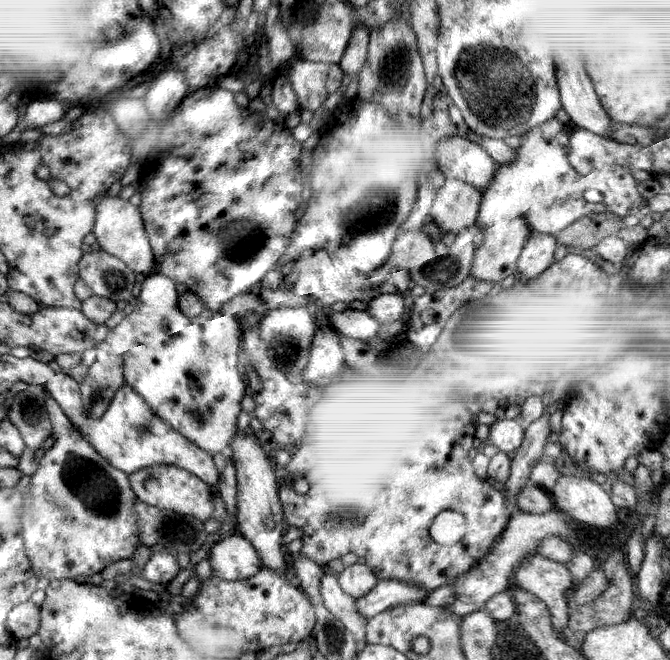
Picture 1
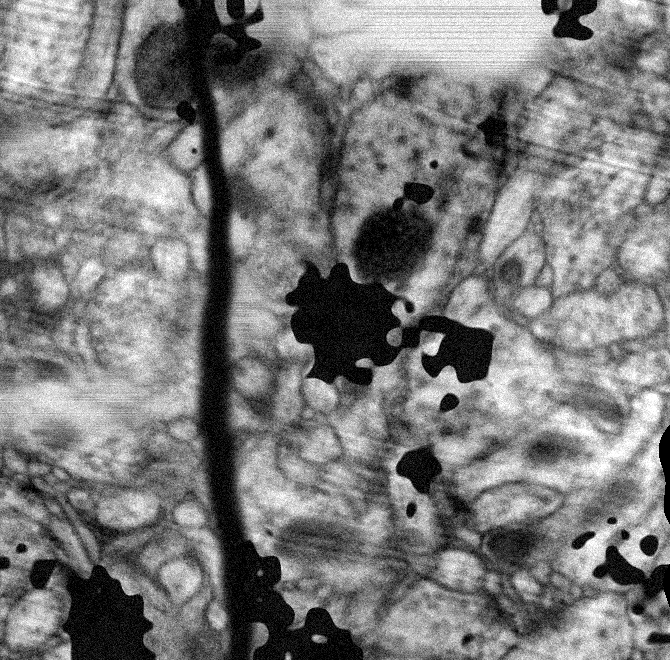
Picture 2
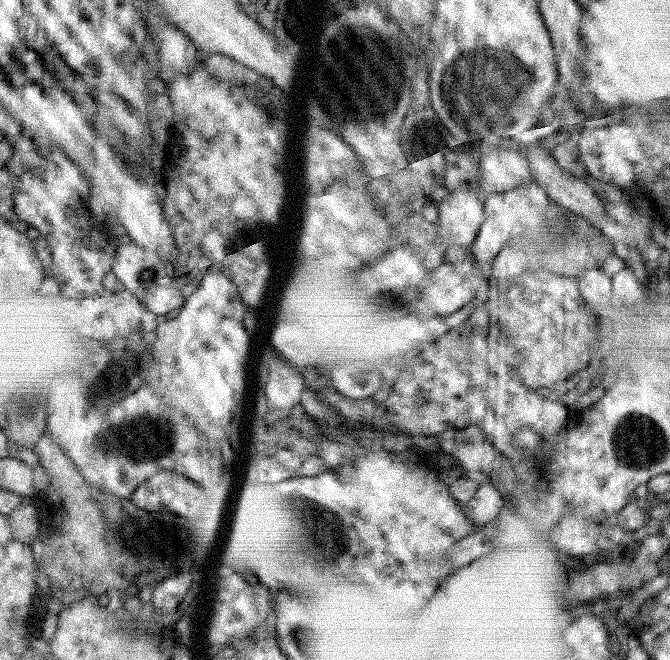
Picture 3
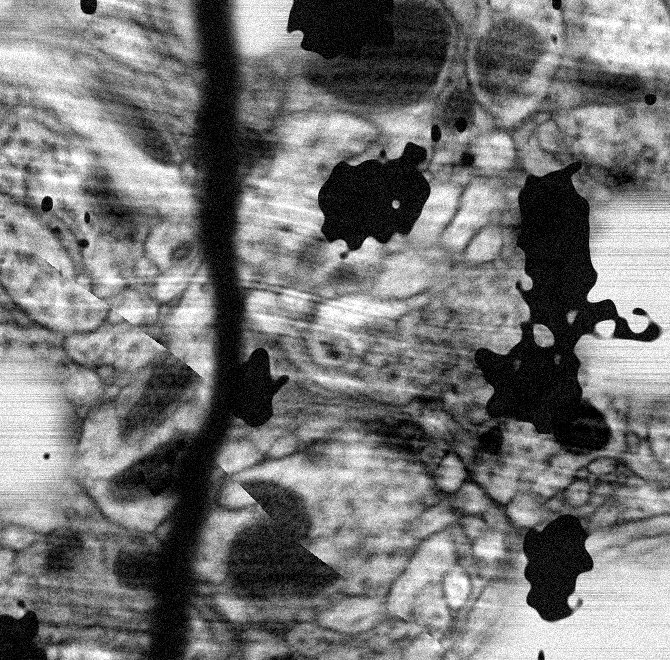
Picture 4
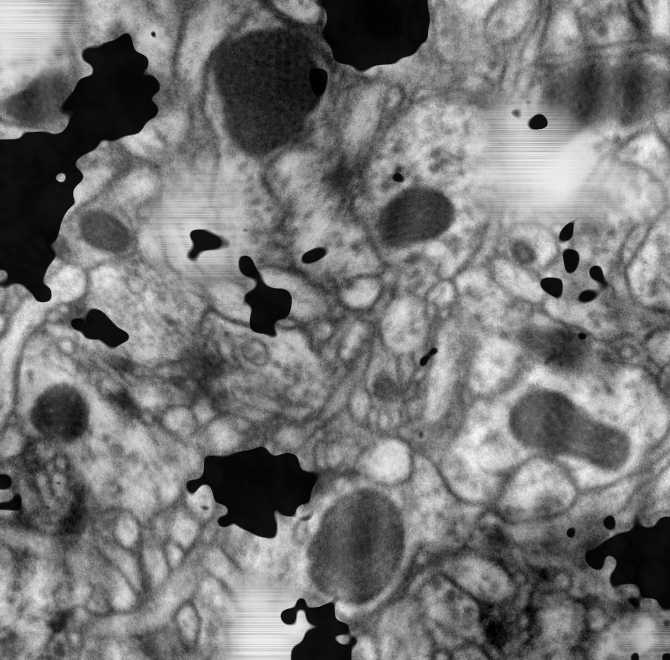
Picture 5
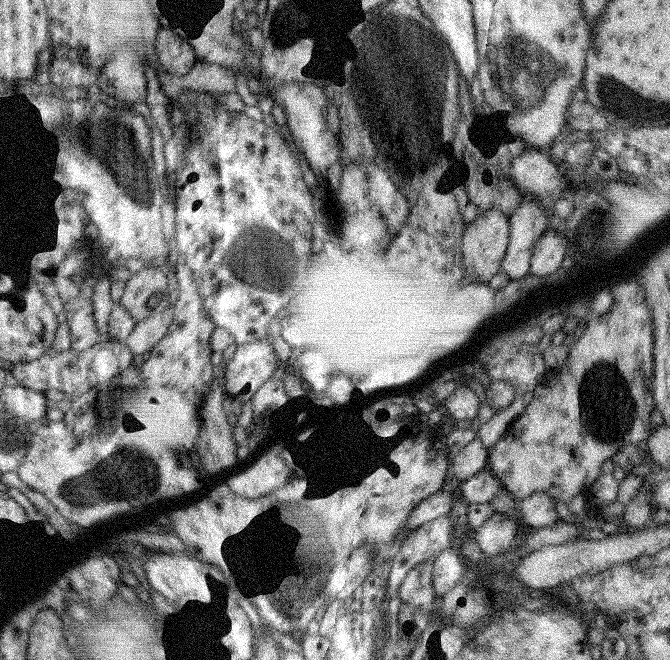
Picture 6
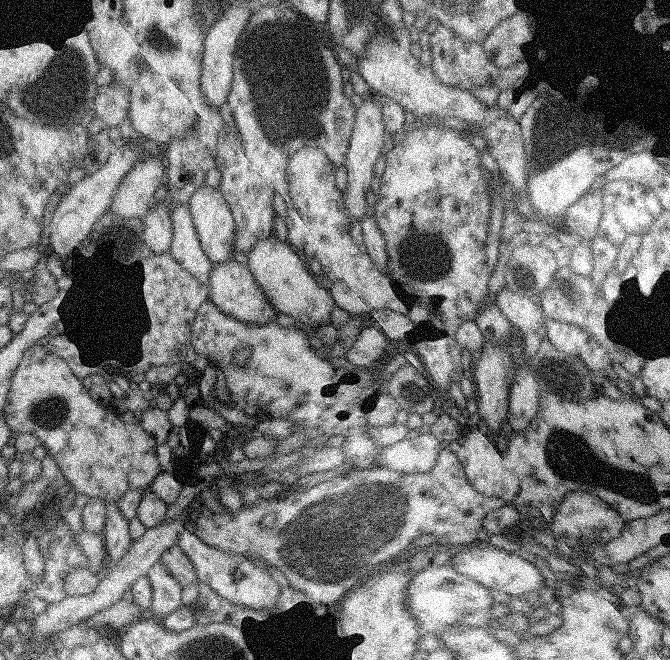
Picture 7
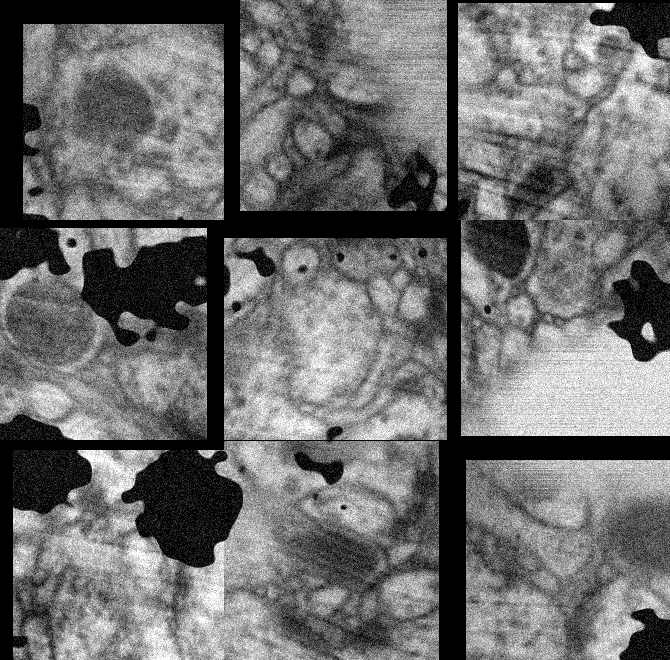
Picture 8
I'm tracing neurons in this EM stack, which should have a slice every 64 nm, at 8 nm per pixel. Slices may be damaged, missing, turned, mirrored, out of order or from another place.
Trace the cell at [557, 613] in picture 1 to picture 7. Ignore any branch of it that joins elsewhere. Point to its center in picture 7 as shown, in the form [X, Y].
[117, 539]

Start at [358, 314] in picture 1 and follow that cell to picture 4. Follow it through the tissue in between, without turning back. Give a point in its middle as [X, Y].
[263, 308]

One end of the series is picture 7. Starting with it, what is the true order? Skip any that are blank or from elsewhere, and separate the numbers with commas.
7, 5, 6, 4, 3, 8, 2, 1

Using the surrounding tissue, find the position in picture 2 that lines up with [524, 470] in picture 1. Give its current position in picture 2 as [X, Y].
[196, 486]

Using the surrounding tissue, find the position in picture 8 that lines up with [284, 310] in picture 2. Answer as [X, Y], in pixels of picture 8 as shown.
[565, 313]

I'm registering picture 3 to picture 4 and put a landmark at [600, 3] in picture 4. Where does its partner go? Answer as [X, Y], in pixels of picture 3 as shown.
[598, 34]

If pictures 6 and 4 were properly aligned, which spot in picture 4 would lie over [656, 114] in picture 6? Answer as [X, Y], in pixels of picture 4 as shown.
[619, 89]

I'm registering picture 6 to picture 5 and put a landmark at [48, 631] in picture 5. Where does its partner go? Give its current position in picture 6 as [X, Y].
[623, 631]

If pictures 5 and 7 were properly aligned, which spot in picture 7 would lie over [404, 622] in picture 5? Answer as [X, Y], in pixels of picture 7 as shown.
[377, 608]

